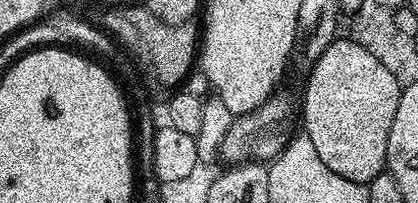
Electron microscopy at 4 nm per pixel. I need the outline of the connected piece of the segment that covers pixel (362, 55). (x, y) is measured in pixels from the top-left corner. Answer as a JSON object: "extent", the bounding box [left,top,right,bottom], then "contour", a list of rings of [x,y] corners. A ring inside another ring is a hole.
{"extent":[303,38,402,184],"contour":[[[337,38],[317,58],[311,61],[312,73],[308,76],[308,85],[304,88],[304,128],[303,135],[314,142],[314,150],[318,150],[318,158],[334,170],[342,178],[350,178],[350,182],[367,184],[386,168],[386,138],[390,138],[390,122],[394,122],[394,110],[398,110],[398,98],[402,86],[370,54],[370,50],[362,50],[358,42],[351,38]]]}

